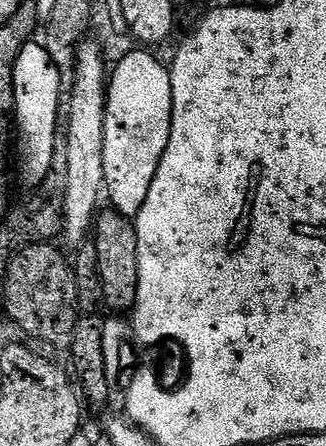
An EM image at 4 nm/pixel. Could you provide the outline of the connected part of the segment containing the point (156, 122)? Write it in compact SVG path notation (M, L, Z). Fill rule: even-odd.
M138 49L142 51L130 51L118 63L118 68L113 68L112 74L108 79L108 90L106 93L106 119L103 125L103 181L105 183L104 191L108 196L110 194L109 206L113 210L119 211L121 215L127 217L137 217L140 209L144 209L144 201L148 201L148 189L152 189L152 181L156 177L156 169L160 165L160 161L164 157L164 149L168 149L168 137L172 129L172 81L170 80L170 73L167 64L161 63L154 55L149 55L149 50Z

